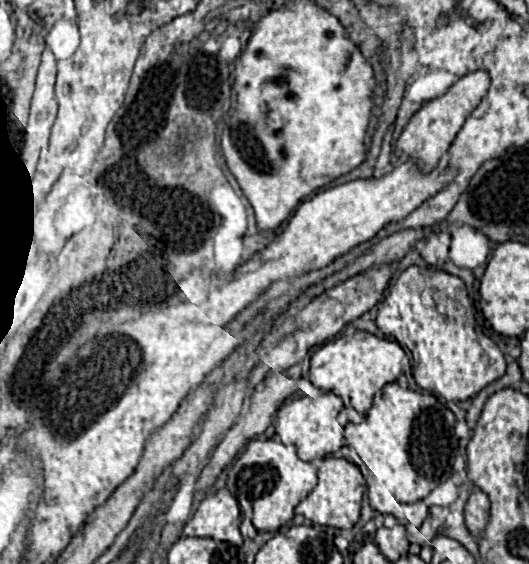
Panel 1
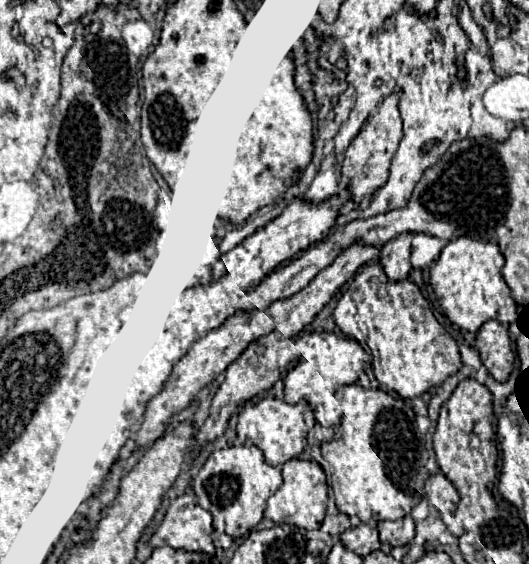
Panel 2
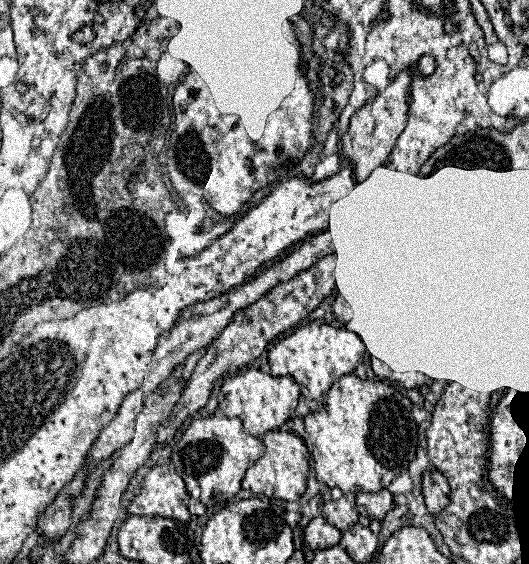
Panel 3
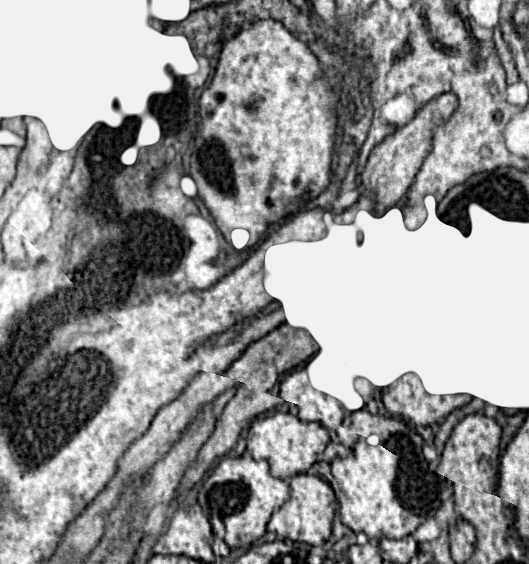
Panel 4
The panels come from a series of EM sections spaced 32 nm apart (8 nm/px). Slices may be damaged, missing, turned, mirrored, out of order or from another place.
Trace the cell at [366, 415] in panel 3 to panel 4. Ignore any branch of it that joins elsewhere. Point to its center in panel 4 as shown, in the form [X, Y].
[390, 488]

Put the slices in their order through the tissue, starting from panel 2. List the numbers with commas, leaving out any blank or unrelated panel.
2, 3, 4, 1

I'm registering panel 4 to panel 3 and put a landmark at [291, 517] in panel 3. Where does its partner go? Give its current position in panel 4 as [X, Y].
[315, 561]

